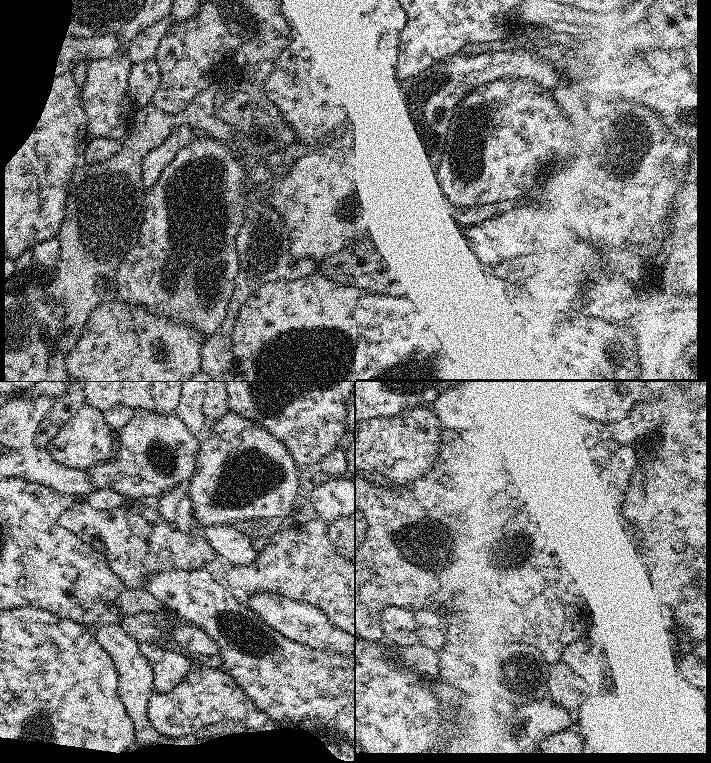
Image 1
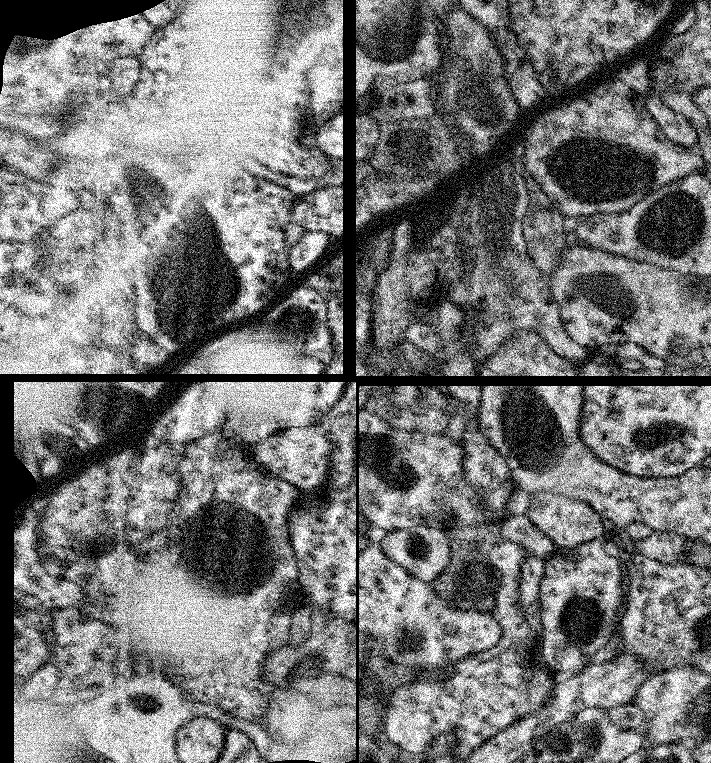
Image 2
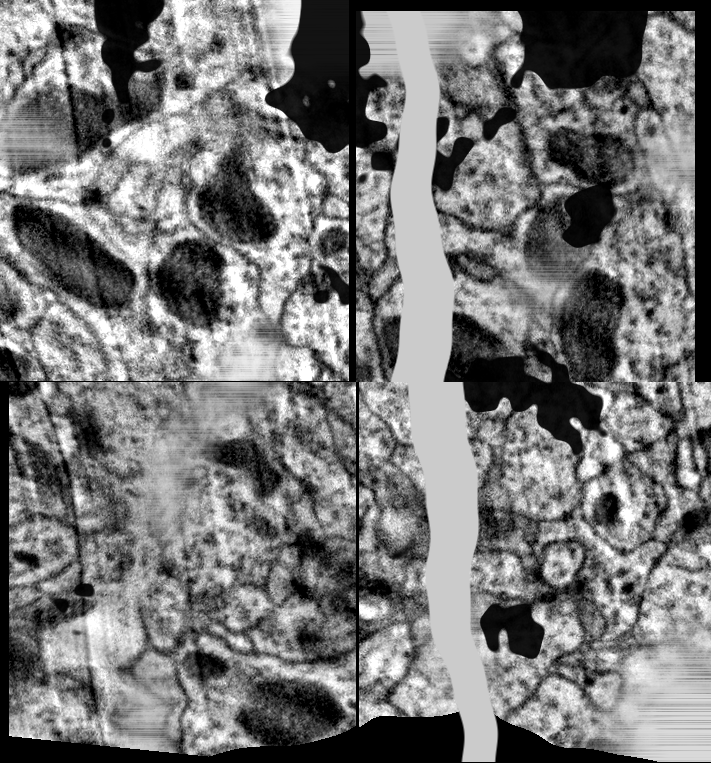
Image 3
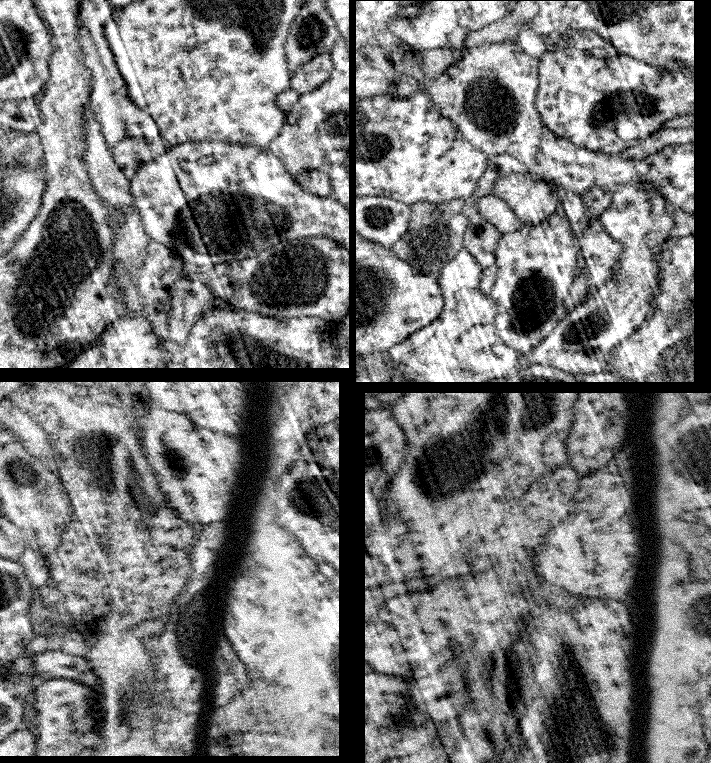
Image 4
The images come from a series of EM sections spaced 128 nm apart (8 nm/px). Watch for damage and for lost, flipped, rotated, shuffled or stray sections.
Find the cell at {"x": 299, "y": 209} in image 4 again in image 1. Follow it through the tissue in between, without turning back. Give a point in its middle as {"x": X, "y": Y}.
{"x": 190, "y": 56}

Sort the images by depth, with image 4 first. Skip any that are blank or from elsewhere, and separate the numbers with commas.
4, 2, 3, 1

